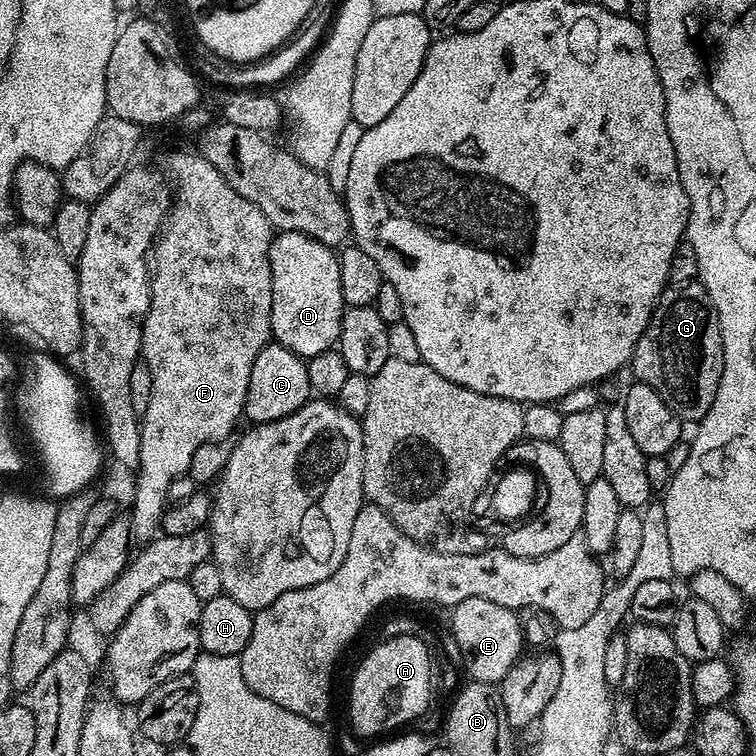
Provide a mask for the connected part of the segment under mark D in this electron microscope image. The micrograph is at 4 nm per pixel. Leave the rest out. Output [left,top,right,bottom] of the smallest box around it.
[270,232,345,358]

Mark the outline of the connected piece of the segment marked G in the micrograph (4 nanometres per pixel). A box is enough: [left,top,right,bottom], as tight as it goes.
[630,282,724,422]

